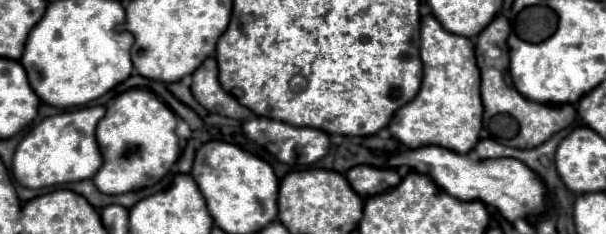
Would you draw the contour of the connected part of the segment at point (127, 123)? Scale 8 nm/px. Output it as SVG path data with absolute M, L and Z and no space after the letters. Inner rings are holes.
M135 87L120 94L96 126L96 140L104 158L102 168L92 178L96 188L102 194L126 194L160 182L180 156L176 122L178 116L150 89Z

